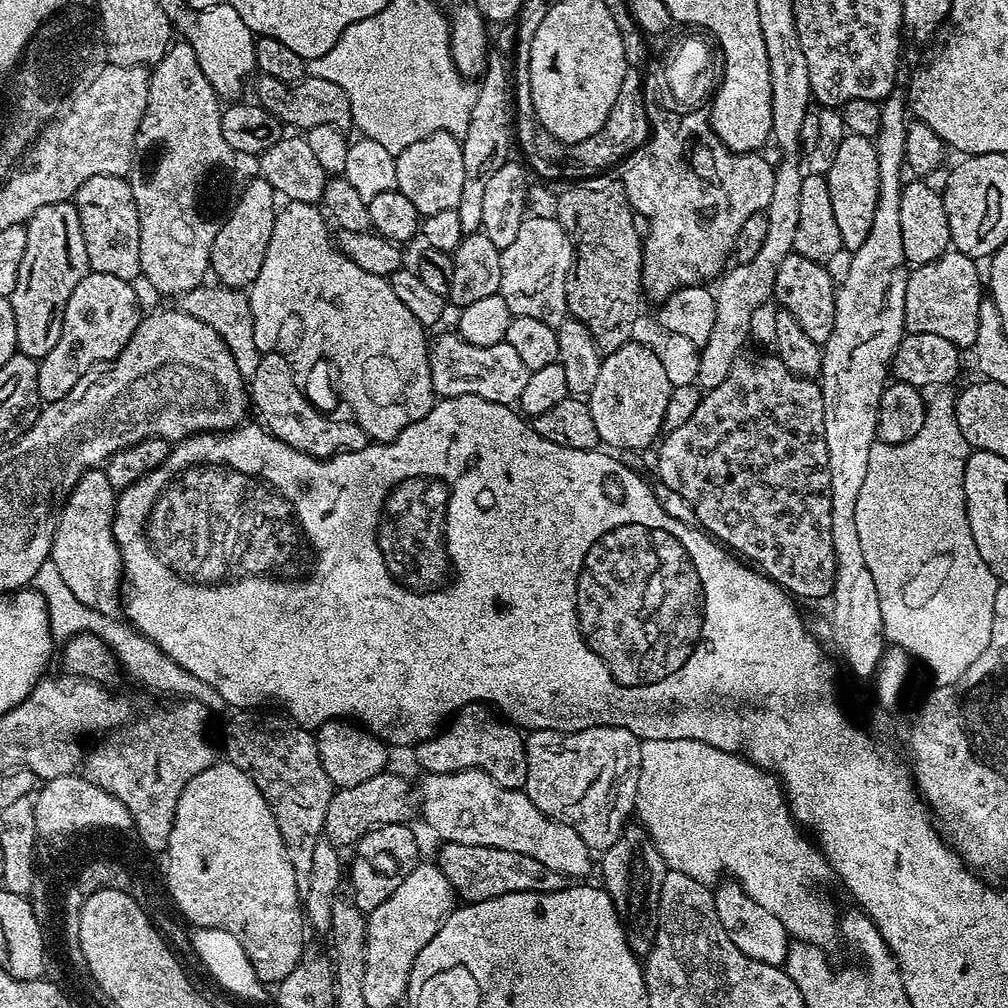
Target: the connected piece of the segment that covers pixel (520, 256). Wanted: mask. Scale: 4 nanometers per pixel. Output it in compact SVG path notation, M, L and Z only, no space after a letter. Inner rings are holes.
M528 216L522 226L518 226L518 234L503 245L500 261L502 282L498 294L513 316L538 318L538 322L546 322L546 326L554 329L569 319L566 282L574 263L574 245L559 219Z

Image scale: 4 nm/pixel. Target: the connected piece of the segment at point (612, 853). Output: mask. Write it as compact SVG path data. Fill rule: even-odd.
M632 822L624 827L614 846L603 849L602 856L604 861L598 864L598 872L600 868L604 875L602 887L612 895L630 950L638 958L647 958L658 930L658 898L662 894L662 878L666 871L662 854L647 830L639 823Z

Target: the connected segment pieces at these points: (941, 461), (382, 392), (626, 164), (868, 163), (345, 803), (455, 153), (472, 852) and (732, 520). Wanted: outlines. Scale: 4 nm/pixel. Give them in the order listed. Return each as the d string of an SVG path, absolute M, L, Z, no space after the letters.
M940 390L936 397L927 401L925 410L925 424L912 438L904 444L886 444L876 442L870 450L870 460L867 467L866 482L862 485L861 493L858 495L856 522L858 536L862 542L863 557L866 558L866 566L869 567L871 577L878 588L878 601L882 610L882 622L884 623L884 635L895 647L904 649L909 657L921 660L926 667L932 671L932 676L936 679L937 685L958 682L962 674L986 650L990 642L990 630L992 629L992 619L994 618L994 598L998 581L990 566L982 562L982 554L978 554L978 546L974 546L974 534L970 534L970 522L966 514L966 498L964 497L964 471L966 462L970 455L970 449L966 438L962 438L962 430L958 428L958 418L956 417L956 402L953 393L948 390Z
M288 202L277 211L274 230L270 234L270 246L266 246L266 258L262 262L262 270L258 270L258 278L251 284L250 291L247 293L248 304L252 308L252 317L254 318L254 346L258 346L258 350L262 354L280 352L292 363L293 369L300 374L308 373L316 362L325 358L331 361L336 368L340 367L340 374L338 370L339 399L345 405L348 403L348 408L352 411L349 412L351 419L355 420L358 426L362 426L364 433L373 441L387 442L398 438L398 434L402 434L402 430L406 430L406 426L426 418L426 414L430 414L430 410L436 404L438 397L432 385L430 358L428 357L430 336L424 333L427 332L425 325L420 324L418 318L414 318L414 314L410 314L410 310L406 310L406 306L402 306L398 294L394 294L391 283L385 277L367 273L366 270L362 270L362 267L356 266L346 254L340 252L334 243L333 233L328 233L327 223L329 224L329 221L326 219L325 213L315 204Z
M698 110L681 111L681 116L672 116L669 120L664 120L660 125L651 129L650 135L646 141L635 151L627 153L622 163L619 165L618 175L620 181L624 183L624 189L628 195L628 200L632 204L632 211L640 213L648 218L648 232L643 237L644 246L644 265L640 271L642 281L642 292L645 297L648 296L655 302L663 302L668 297L675 294L679 288L690 288L693 286L703 285L704 280L715 281L717 277L725 271L726 265L729 263L730 257L733 255L736 239L738 238L738 230L742 230L744 223L751 216L763 213L768 207L770 197L774 195L774 168L770 163L767 164L763 160L763 155L754 152L732 152L718 138L718 134L712 128L712 122L707 111L696 112Z
M851 134L845 136L842 146L838 146L838 154L834 154L834 166L830 166L827 178L834 219L838 222L838 234L842 234L844 248L854 253L870 233L878 202L878 154L875 143L866 137Z
M392 770L374 774L370 782L361 782L358 786L335 789L330 798L330 806L326 806L326 822L323 839L344 850L346 846L355 845L370 830L381 828L387 824L408 824L414 812L414 788Z
M435 132L418 142L414 142L414 146L406 146L406 150L395 153L395 157L396 169L398 170L396 191L406 194L406 198L410 198L414 210L418 210L421 217L439 214L441 210L456 209L462 198L462 182L464 181L462 146L457 137L451 136L449 132Z
M445 843L443 847L438 857L442 874L446 874L457 897L469 904L498 898L507 892L556 892L566 884L565 876L558 874L558 870L542 866L542 862L530 858L530 854L469 844Z
M775 355L760 356L757 360L744 359L737 358L724 381L718 386L707 389L701 395L700 404L694 410L694 414L691 414L682 426L667 433L659 441L660 453L656 456L656 472L660 475L659 483L669 487L670 490L677 491L690 502L695 521L710 536L738 553L745 561L758 566L759 571L776 581L793 597L801 601L802 599L827 601L835 588L836 556L831 534L830 472L827 469L826 431L823 429L822 390L815 379L794 374Z

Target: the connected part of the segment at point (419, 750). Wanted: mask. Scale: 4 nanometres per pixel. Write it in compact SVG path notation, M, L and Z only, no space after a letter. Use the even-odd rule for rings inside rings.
M466 704L447 721L443 730L415 745L414 752L425 773L450 774L467 768L477 768L490 774L490 778L498 782L498 786L523 789L526 782L524 742L521 729L501 718L489 705Z

